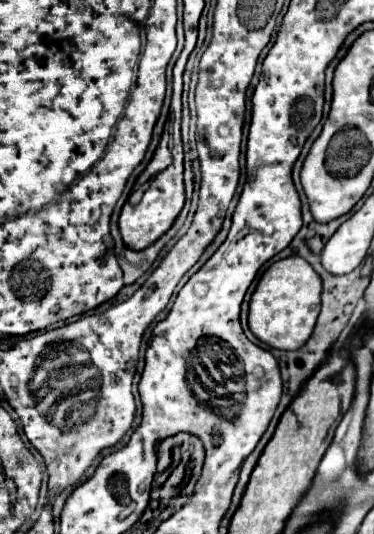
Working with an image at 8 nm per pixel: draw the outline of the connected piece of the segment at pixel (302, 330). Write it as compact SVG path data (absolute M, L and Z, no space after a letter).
M288 256L284 260L274 262L258 280L256 292L250 298L250 314L248 314L248 328L252 330L252 334L268 344L270 348L276 350L296 350L300 346L304 346L304 342L310 338L318 312L320 312L320 294L322 294L322 282L320 276L314 272L314 268L300 256Z

